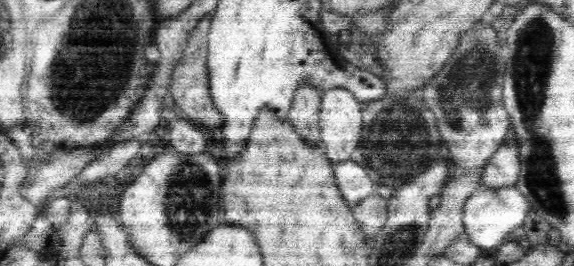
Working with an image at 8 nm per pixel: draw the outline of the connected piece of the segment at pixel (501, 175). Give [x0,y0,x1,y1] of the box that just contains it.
[482,141,521,190]

